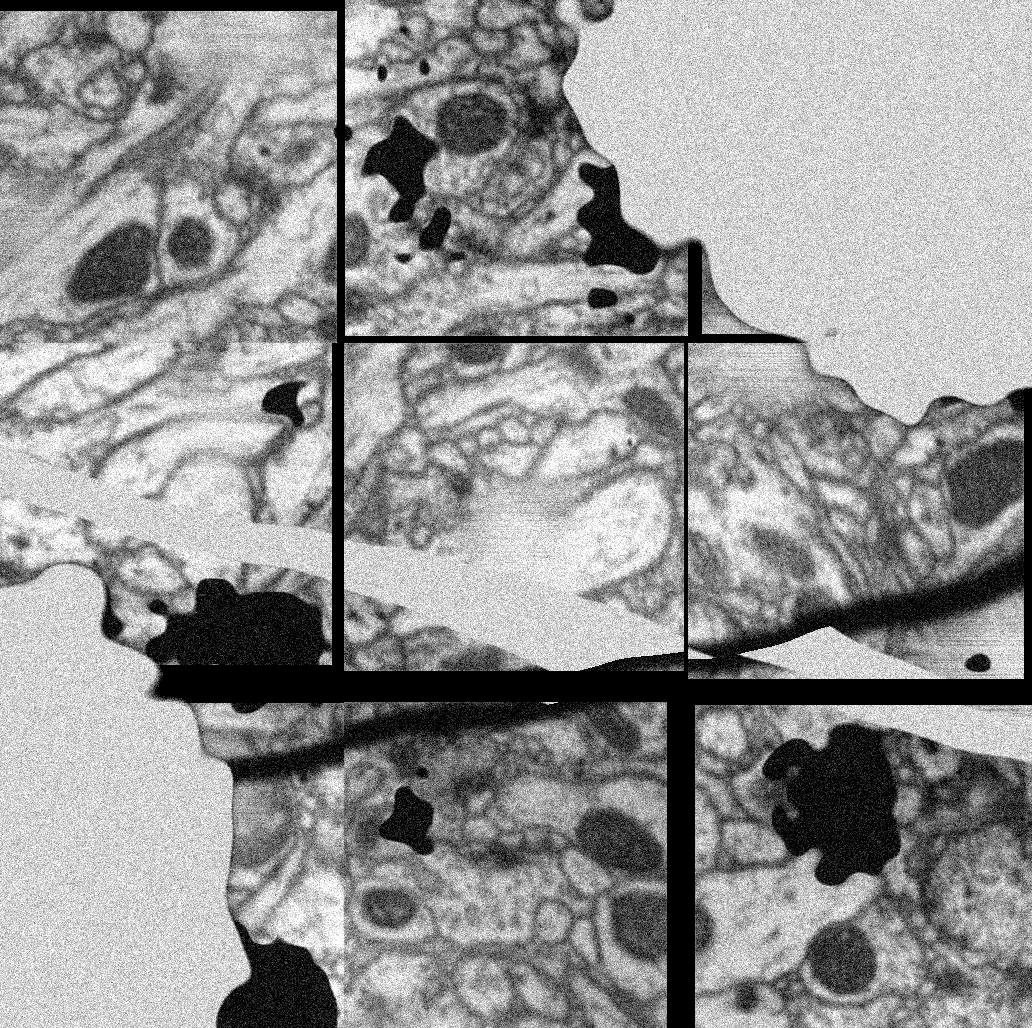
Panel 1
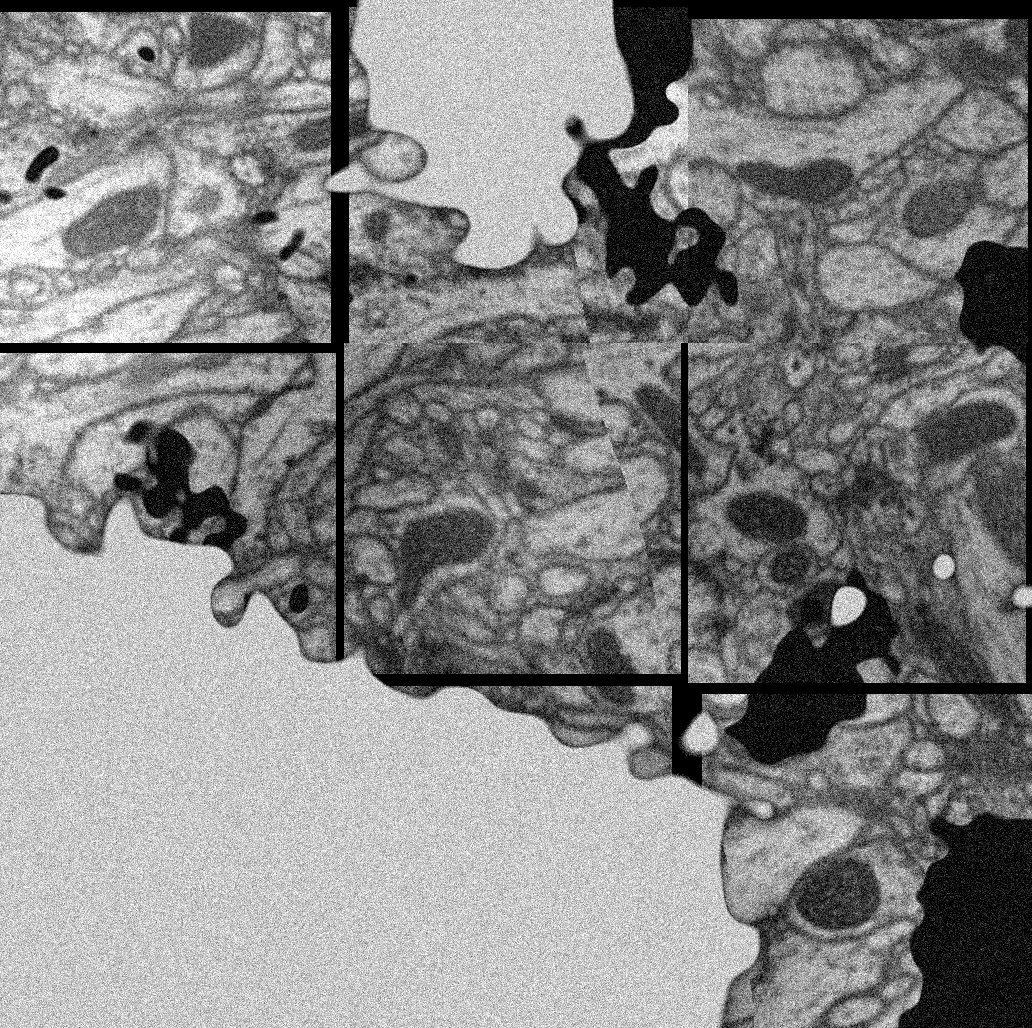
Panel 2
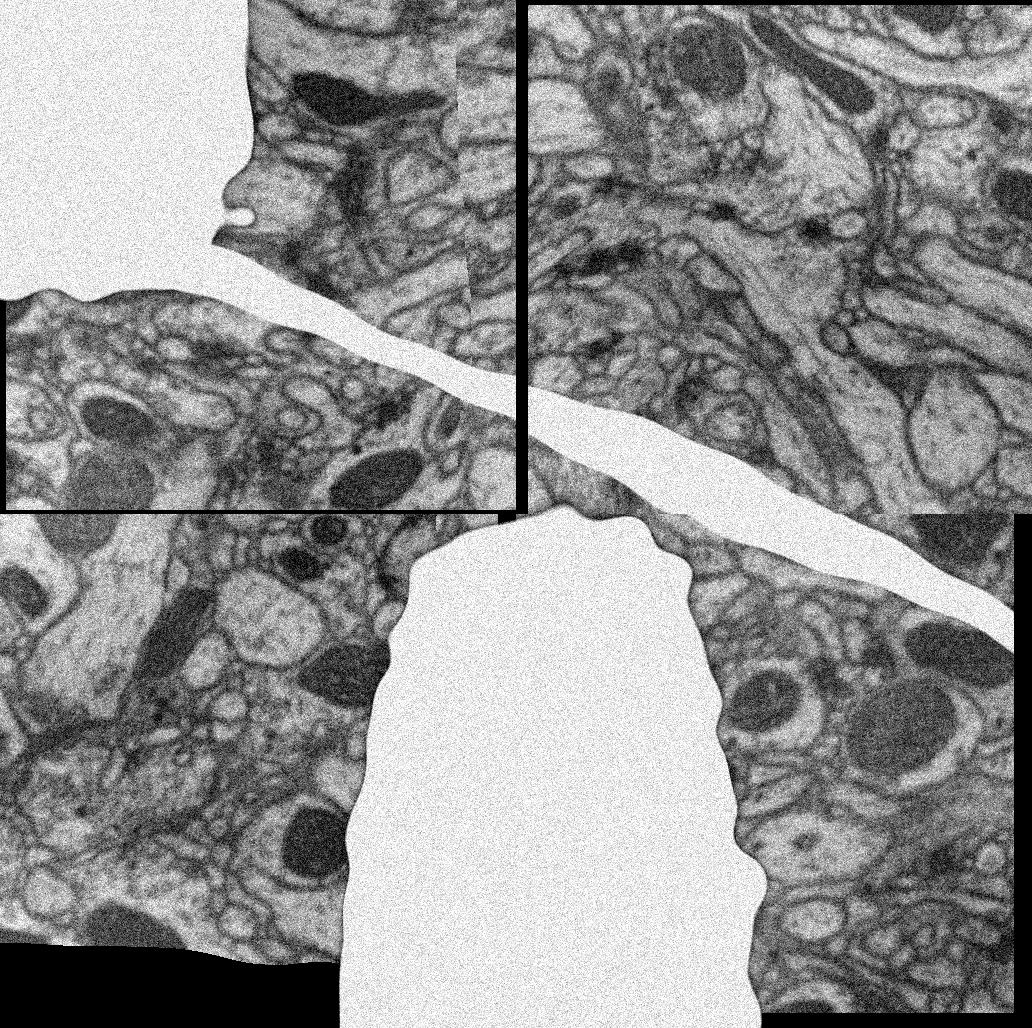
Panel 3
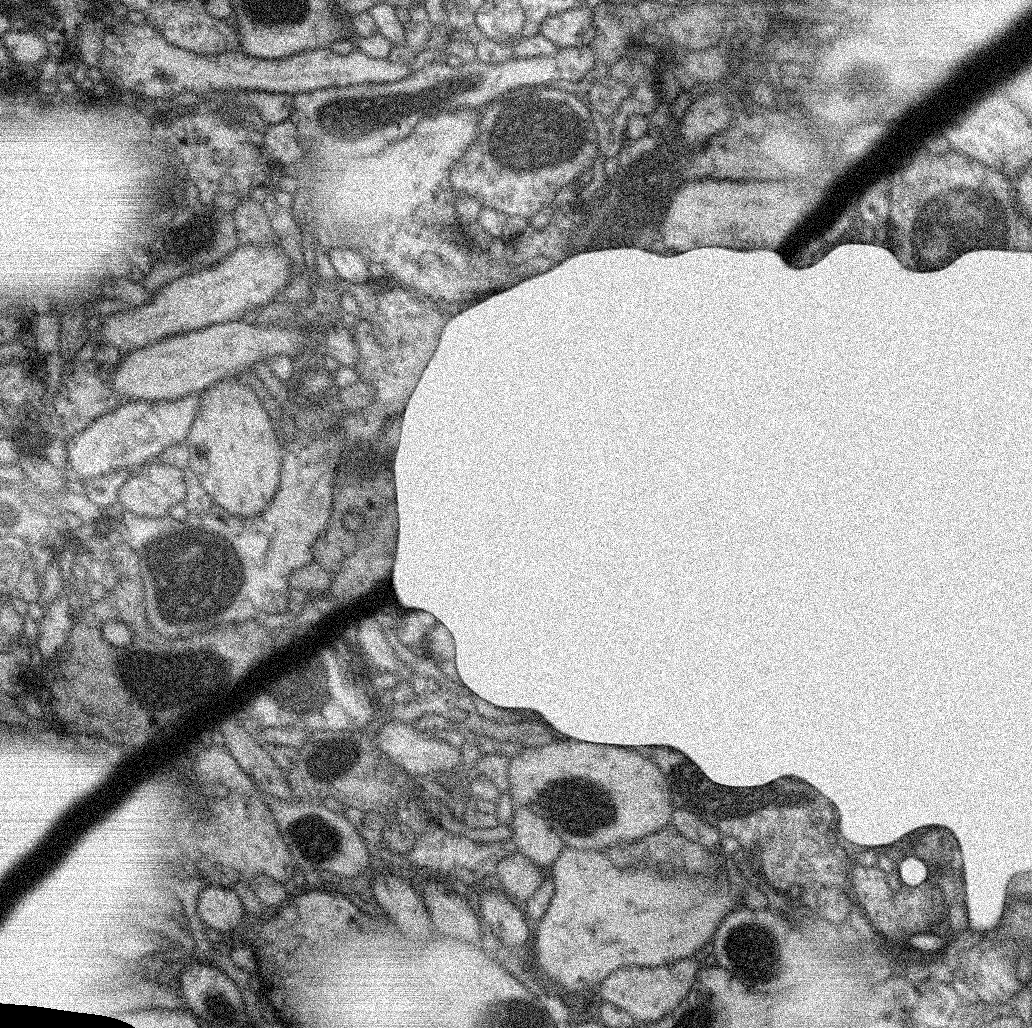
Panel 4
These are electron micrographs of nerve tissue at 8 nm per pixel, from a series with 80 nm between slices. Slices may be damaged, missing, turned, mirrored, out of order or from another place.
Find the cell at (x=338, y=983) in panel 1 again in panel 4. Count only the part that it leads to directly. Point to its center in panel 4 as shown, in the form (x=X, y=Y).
(x=219, y=909)

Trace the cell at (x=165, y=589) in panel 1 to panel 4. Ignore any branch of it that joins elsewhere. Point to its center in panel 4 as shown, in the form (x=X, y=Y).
(x=153, y=491)

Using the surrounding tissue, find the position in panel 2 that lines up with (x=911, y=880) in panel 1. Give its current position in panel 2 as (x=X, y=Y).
(x=923, y=815)

